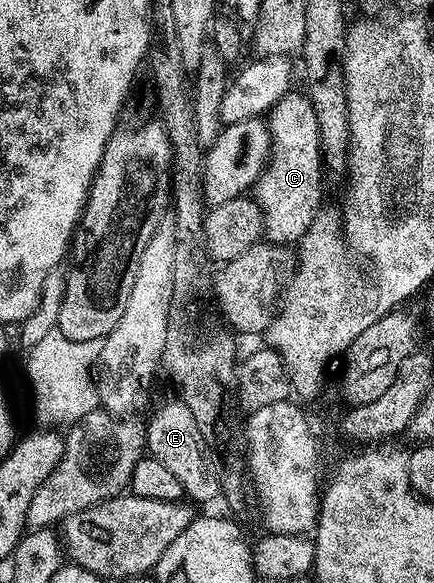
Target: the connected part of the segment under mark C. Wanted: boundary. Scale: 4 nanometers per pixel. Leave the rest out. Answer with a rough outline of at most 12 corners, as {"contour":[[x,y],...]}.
{"contour":[[309,94],[268,112],[270,162],[252,188],[269,242],[297,244],[322,207]]}

